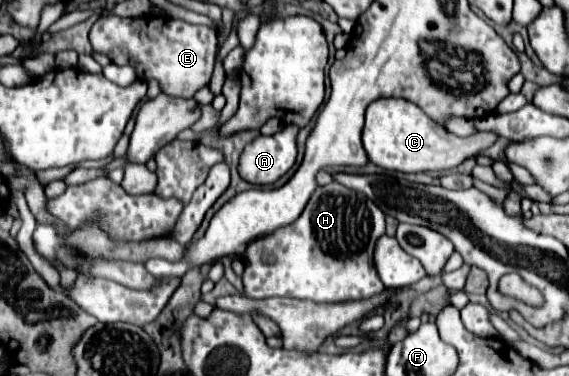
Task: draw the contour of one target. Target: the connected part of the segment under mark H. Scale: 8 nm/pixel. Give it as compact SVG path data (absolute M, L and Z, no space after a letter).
M335 181L317 187L297 221L247 247L243 271L245 295L253 299L297 297L313 303L345 303L379 295L385 285L375 271L373 251L383 233L385 213L369 197Z

